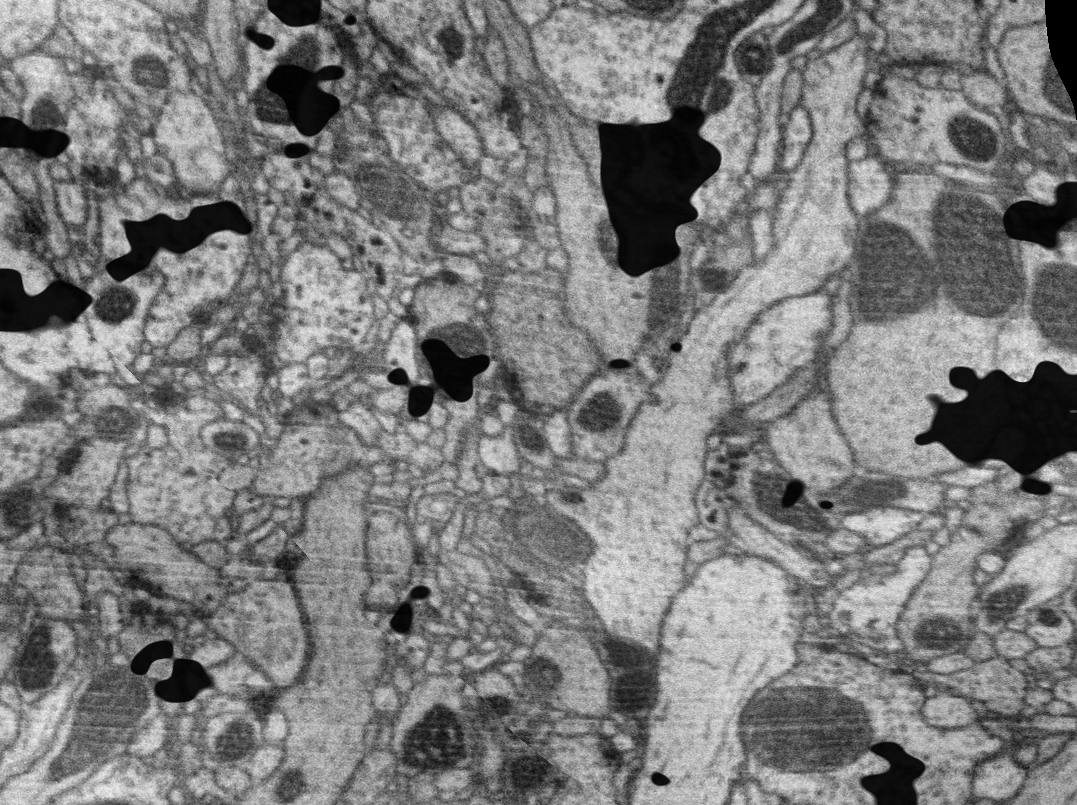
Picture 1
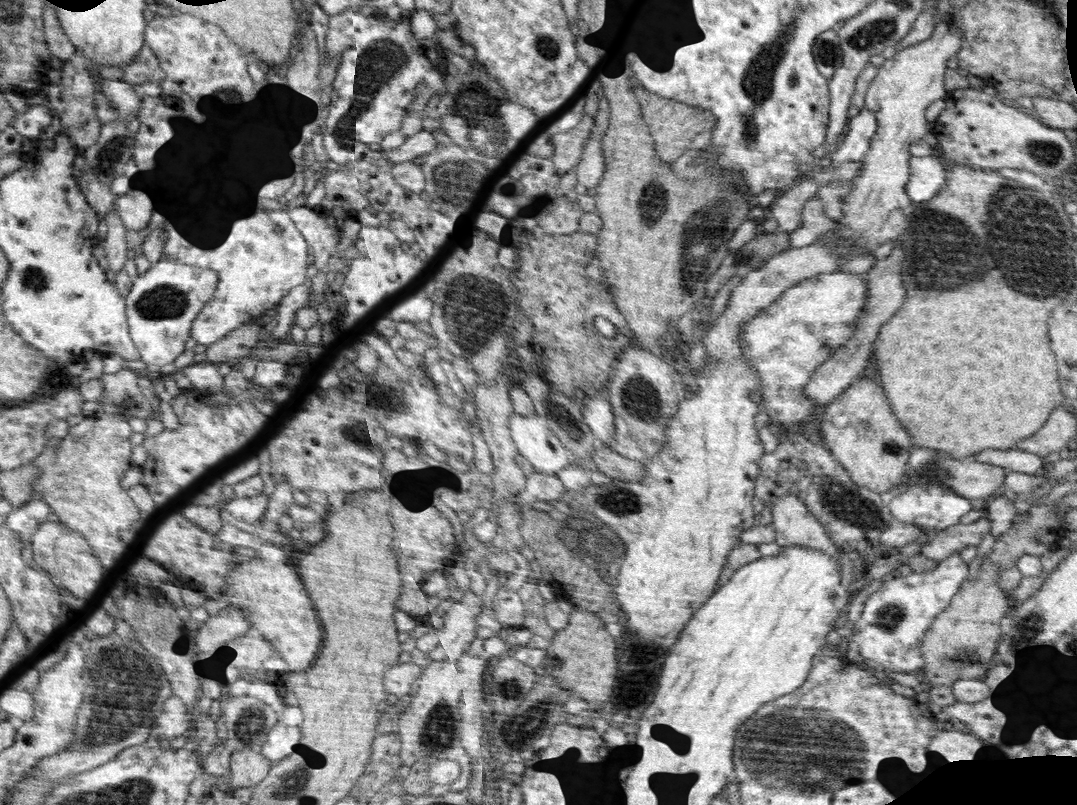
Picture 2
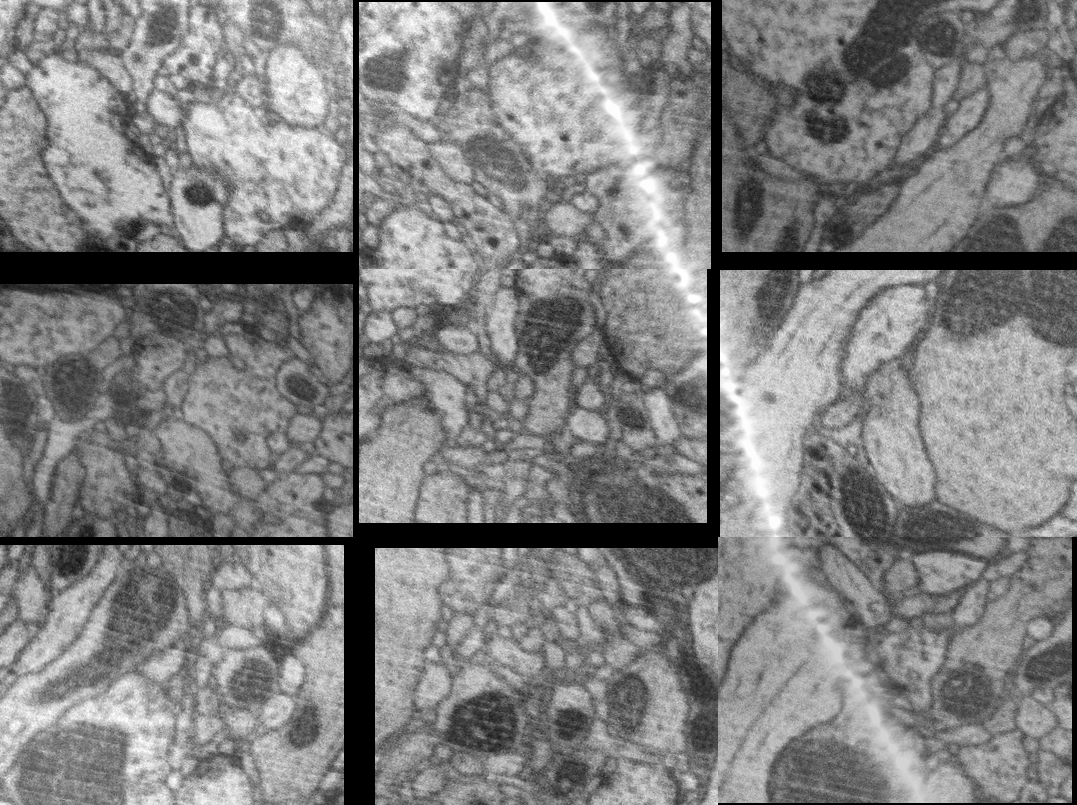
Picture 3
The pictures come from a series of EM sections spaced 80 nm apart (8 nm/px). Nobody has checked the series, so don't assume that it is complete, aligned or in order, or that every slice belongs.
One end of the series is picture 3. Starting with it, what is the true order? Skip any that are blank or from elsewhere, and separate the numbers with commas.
3, 1, 2

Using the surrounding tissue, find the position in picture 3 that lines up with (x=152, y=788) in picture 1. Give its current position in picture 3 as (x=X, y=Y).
(x=164, y=716)

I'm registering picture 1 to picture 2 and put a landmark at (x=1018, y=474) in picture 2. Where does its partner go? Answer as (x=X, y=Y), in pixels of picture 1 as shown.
(x=967, y=486)

